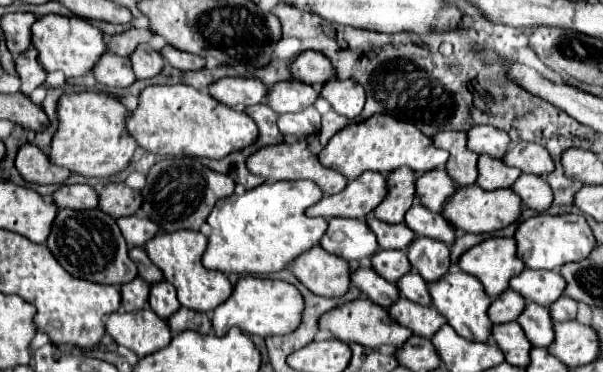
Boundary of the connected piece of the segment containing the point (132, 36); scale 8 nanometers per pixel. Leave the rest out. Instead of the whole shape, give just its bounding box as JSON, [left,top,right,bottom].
[108,29,154,55]

